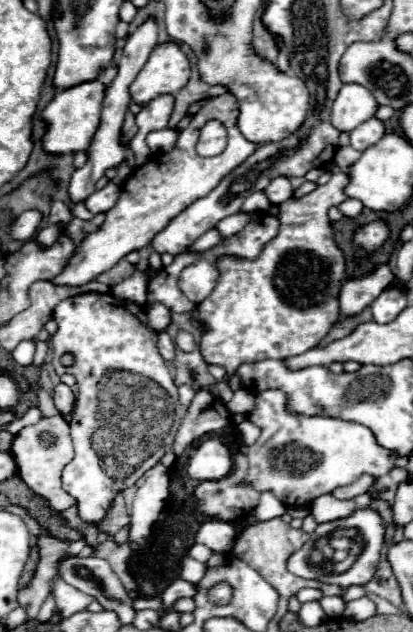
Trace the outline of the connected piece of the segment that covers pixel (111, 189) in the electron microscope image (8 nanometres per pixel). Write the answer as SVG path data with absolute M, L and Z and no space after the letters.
M108 182L102 190L96 190L86 198L86 208L92 214L108 212L118 202L118 196L120 196L120 186L116 186L114 182Z

